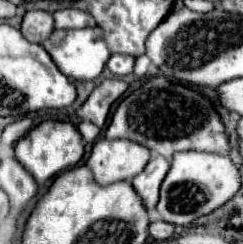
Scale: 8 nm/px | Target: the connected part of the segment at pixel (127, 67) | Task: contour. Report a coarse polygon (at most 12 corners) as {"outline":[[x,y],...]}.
{"outline":[[112,55],[108,69],[116,77],[134,71],[134,57]]}

